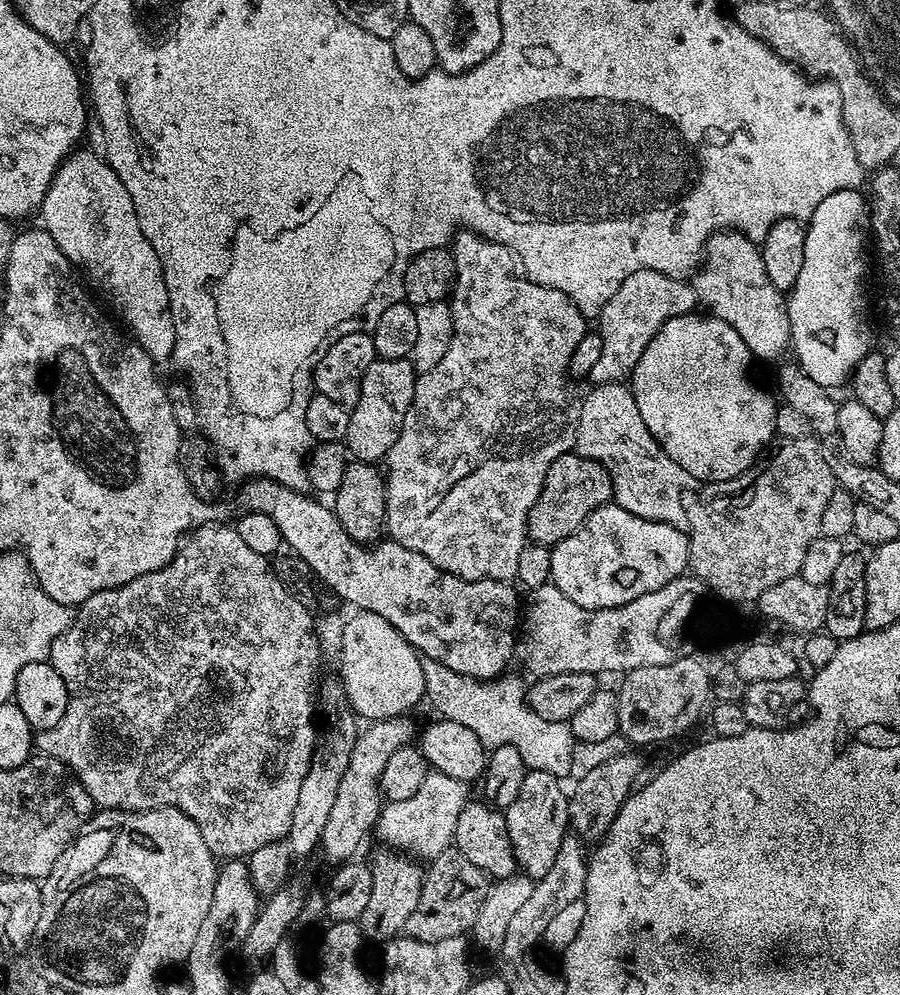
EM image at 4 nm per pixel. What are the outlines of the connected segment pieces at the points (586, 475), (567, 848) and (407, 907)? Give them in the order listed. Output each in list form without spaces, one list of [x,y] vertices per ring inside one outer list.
[[[570,451],[554,458],[550,470],[546,470],[546,482],[542,486],[542,494],[538,494],[538,502],[528,515],[528,538],[531,543],[551,546],[562,542],[594,510],[612,500],[612,479],[601,464],[585,456],[579,456],[576,451]]]
[[[569,834],[564,837],[562,846],[558,846],[558,858],[554,858],[554,866],[550,866],[550,874],[546,874],[540,880],[531,885],[529,898],[518,909],[511,919],[509,930],[506,931],[505,945],[500,954],[505,965],[515,964],[533,955],[536,943],[548,932],[548,927],[571,906],[579,901],[584,894],[586,886],[586,874],[588,873],[588,860],[585,845],[579,836]]]
[[[395,850],[380,851],[384,852],[376,852],[370,859],[370,897],[358,923],[367,941],[385,944],[405,931],[408,918],[422,894],[424,877],[422,868],[419,868],[421,865],[415,859]]]

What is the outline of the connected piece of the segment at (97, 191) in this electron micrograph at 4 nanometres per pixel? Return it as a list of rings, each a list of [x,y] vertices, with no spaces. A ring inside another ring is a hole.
[[[72,151],[52,176],[50,186],[46,190],[46,198],[38,209],[38,216],[44,219],[41,220],[42,226],[48,231],[50,238],[58,242],[58,250],[66,254],[73,269],[81,273],[88,272],[89,278],[92,279],[91,287],[96,287],[116,307],[121,320],[119,323],[131,333],[136,343],[142,346],[142,350],[146,350],[150,359],[154,362],[171,361],[178,347],[178,325],[174,319],[174,310],[170,306],[168,282],[160,261],[160,253],[154,250],[146,234],[142,234],[135,199],[129,194],[122,178],[118,178],[111,163],[103,155],[95,156],[92,152],[80,151]]]

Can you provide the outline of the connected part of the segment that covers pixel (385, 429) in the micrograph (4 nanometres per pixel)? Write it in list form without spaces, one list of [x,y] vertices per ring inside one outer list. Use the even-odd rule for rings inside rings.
[[[378,358],[370,370],[366,370],[362,378],[362,394],[348,413],[350,426],[346,447],[355,459],[376,464],[387,457],[390,446],[394,446],[394,442],[398,442],[398,434],[402,434],[402,422],[406,422],[406,414],[414,398],[417,375],[408,358]]]

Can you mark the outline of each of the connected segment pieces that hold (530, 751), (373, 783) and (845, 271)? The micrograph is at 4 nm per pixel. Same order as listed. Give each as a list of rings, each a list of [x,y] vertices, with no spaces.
[[[424,660],[424,695],[446,720],[453,720],[458,726],[466,726],[480,739],[485,749],[491,750],[503,744],[512,744],[532,768],[546,774],[564,778],[571,770],[571,758],[577,745],[571,727],[546,722],[532,713],[526,699],[525,677],[505,674],[491,682],[470,680],[459,676],[433,660]]]
[[[402,715],[389,720],[377,720],[369,723],[365,732],[363,729],[357,735],[350,750],[350,762],[346,762],[346,774],[342,774],[342,782],[338,784],[338,798],[334,798],[334,810],[330,810],[330,818],[326,818],[326,826],[320,839],[319,851],[324,852],[325,858],[332,866],[351,861],[355,857],[352,855],[359,850],[364,835],[375,829],[382,807],[382,770],[386,770],[386,762],[390,762],[394,750],[409,747],[418,732],[418,728],[408,719],[407,715]]]
[[[847,188],[818,202],[818,210],[814,210],[804,230],[806,258],[803,259],[802,274],[798,274],[798,282],[787,297],[792,331],[791,351],[796,352],[795,363],[799,364],[803,372],[810,374],[818,386],[829,390],[836,390],[840,383],[849,379],[844,373],[844,348],[848,348],[848,344],[852,344],[852,348],[860,348],[860,344],[864,344],[867,352],[874,348],[872,328],[868,325],[868,296],[864,293],[864,271],[868,268],[867,248],[870,248],[870,204],[865,193],[864,196],[862,193]]]

